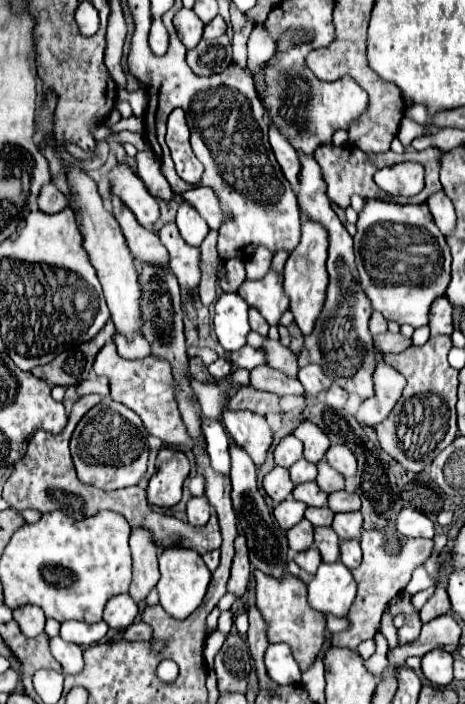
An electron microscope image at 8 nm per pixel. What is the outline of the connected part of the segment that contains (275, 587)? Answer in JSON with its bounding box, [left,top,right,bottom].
[255,570,327,670]

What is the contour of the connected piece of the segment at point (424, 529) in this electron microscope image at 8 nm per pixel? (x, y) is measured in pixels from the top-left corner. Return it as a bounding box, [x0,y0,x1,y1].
[397,508,433,538]

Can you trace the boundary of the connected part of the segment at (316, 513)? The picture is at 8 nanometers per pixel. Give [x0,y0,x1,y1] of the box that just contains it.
[305,506,335,526]

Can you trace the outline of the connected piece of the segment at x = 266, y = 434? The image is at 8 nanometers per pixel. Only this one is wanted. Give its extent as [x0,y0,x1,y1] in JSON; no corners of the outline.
[223,410,273,466]

